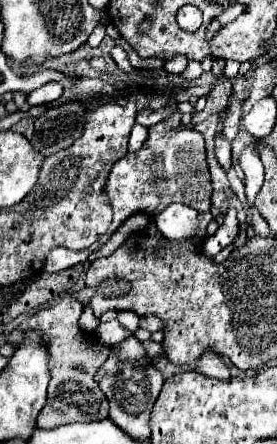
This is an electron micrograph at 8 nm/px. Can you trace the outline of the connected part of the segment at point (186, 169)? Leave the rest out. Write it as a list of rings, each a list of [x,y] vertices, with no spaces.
[[[175,113],[171,119],[149,127],[149,137],[145,145],[137,153],[129,153],[115,163],[105,185],[109,205],[113,207],[113,221],[109,231],[83,251],[71,251],[65,247],[51,249],[41,273],[57,273],[61,269],[69,269],[71,265],[85,263],[85,259],[95,249],[99,249],[127,217],[131,217],[137,211],[145,211],[155,217],[171,203],[185,203],[193,207],[195,211],[211,209],[211,175],[205,161],[203,135],[197,133],[195,129],[179,129],[181,125],[179,119],[181,119],[181,113]]]

